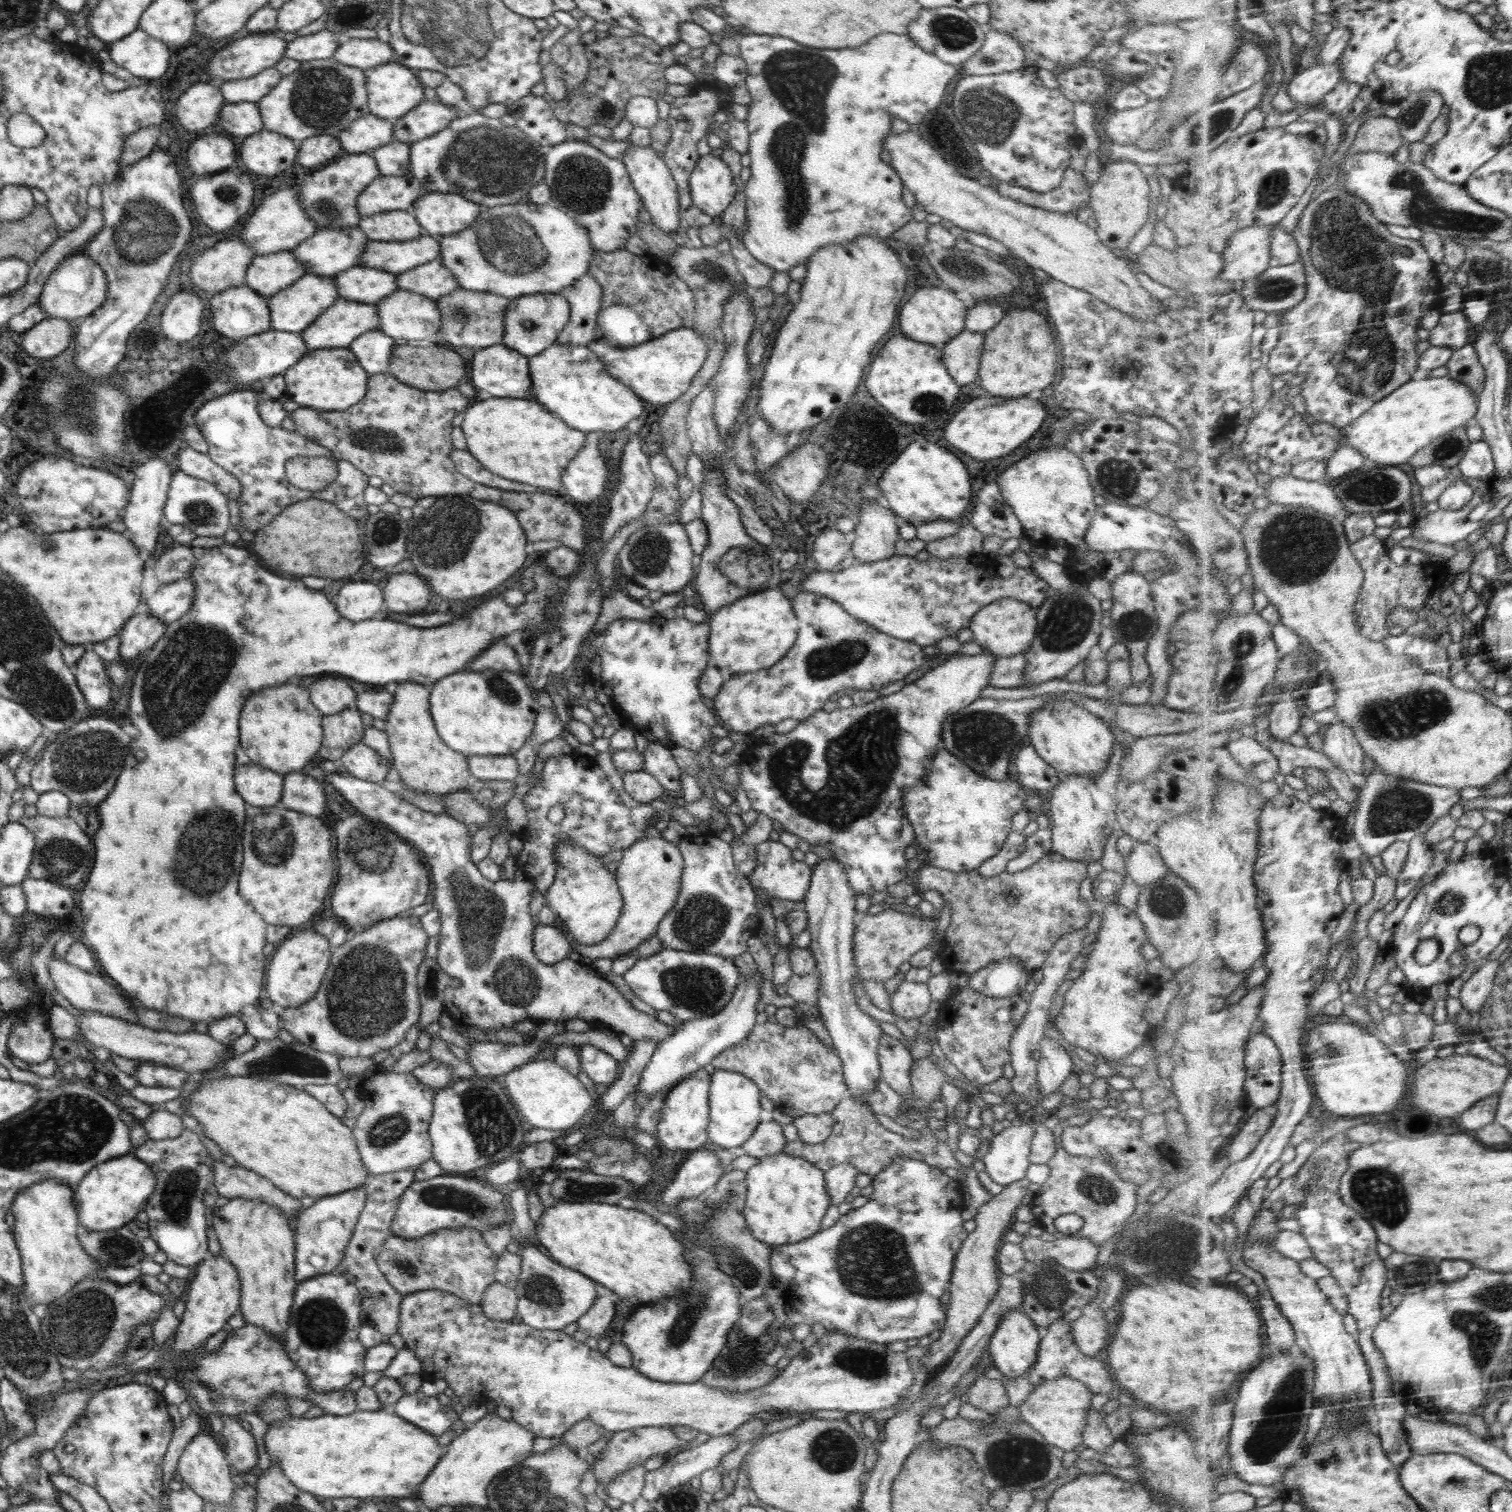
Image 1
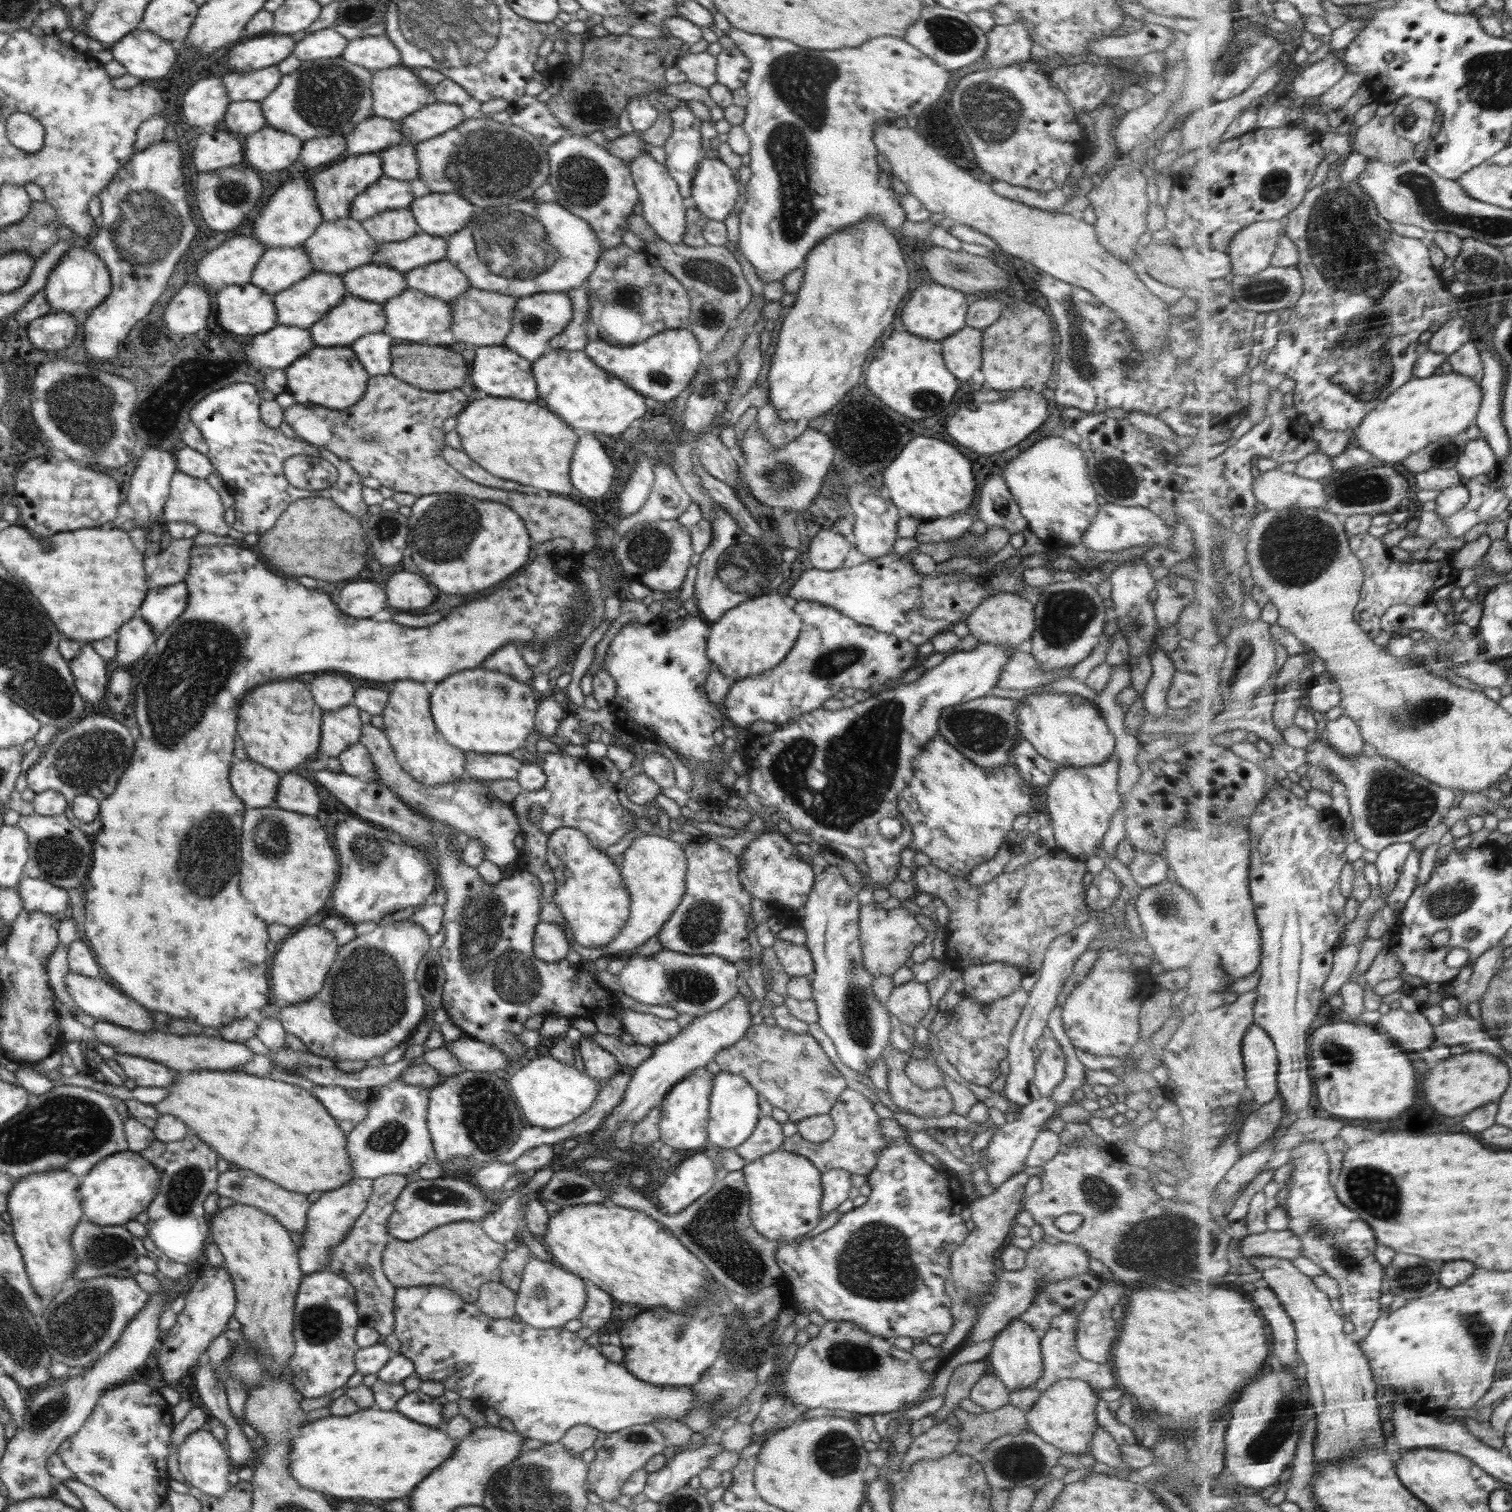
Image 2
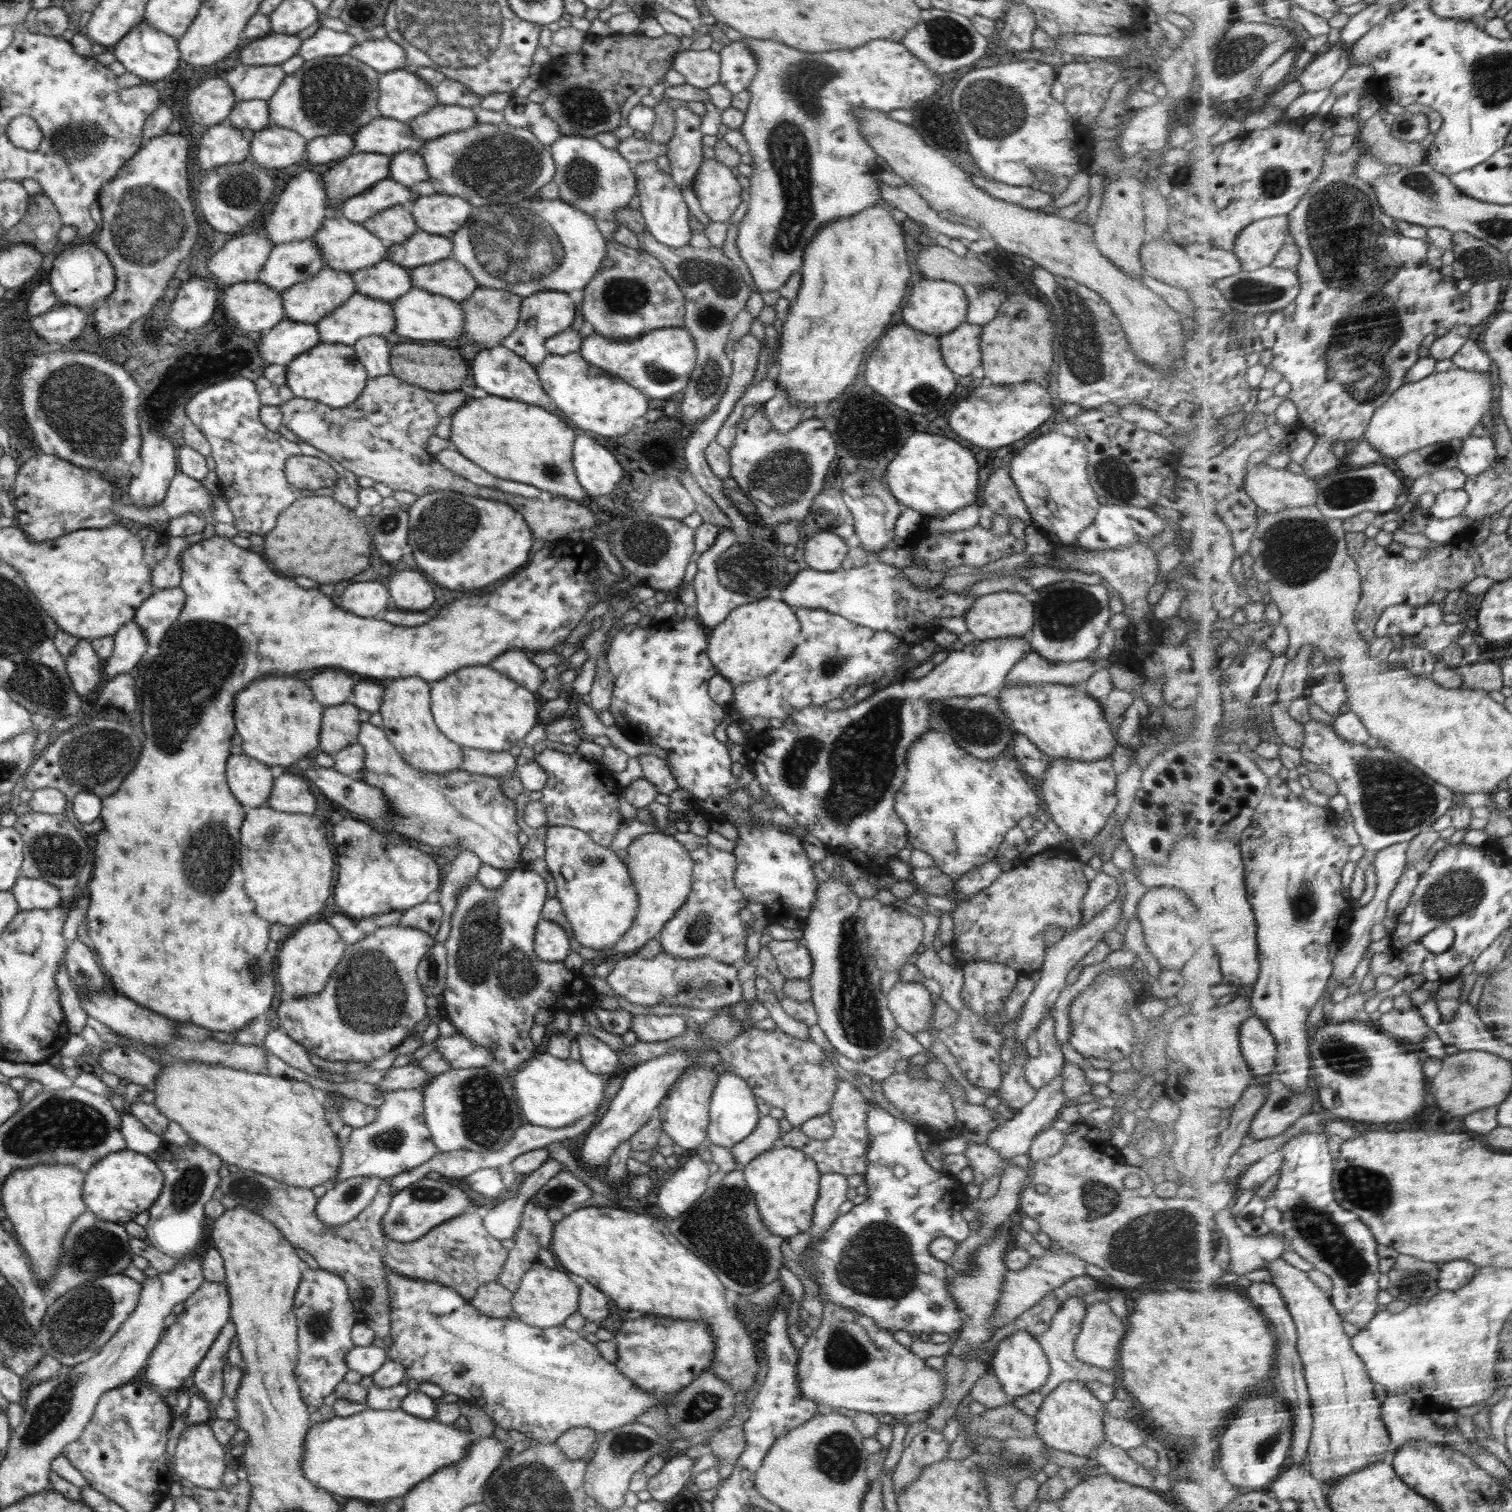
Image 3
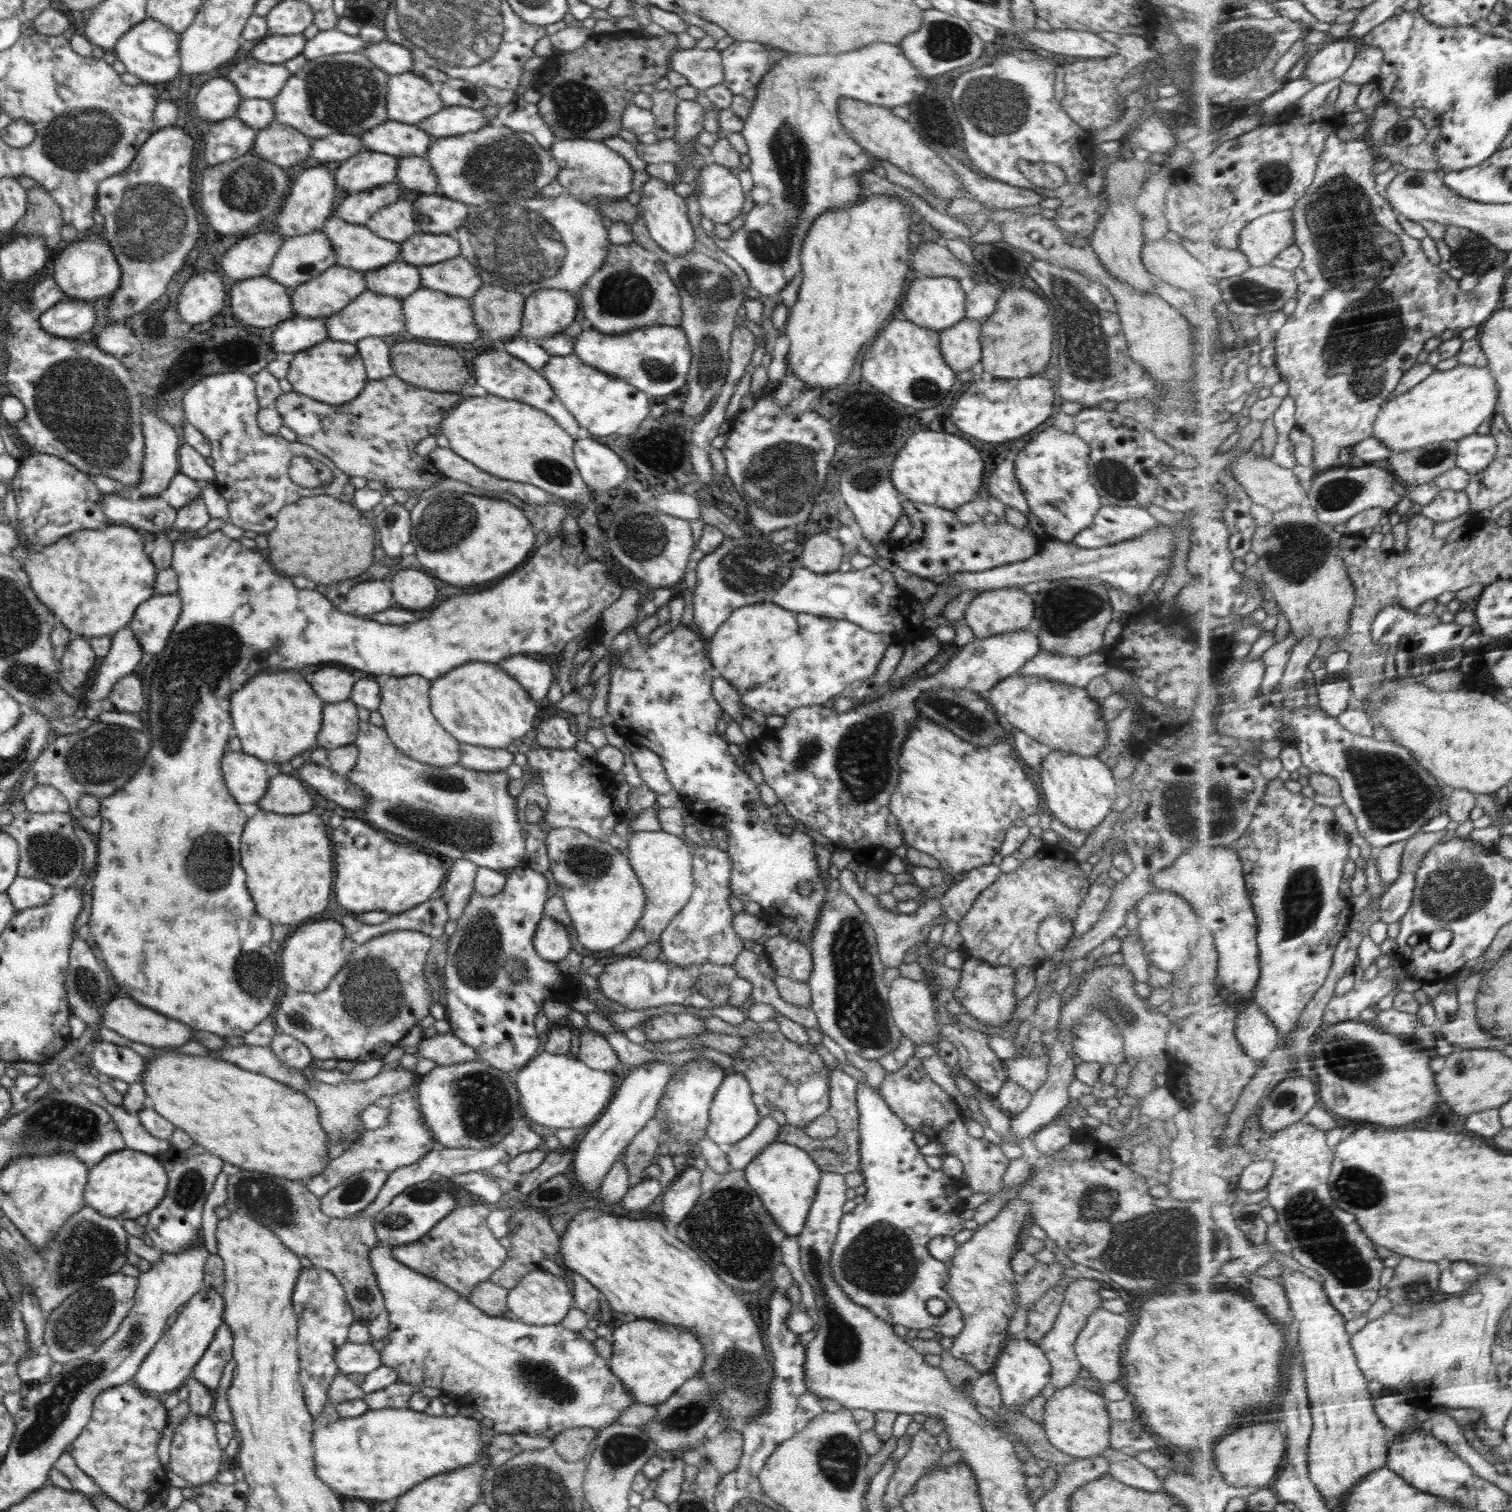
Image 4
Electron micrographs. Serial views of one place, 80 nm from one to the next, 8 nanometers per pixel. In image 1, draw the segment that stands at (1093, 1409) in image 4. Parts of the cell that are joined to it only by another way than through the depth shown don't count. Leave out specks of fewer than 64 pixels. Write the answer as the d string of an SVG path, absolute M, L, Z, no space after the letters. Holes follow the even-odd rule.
M1059 1377L1046 1381L1034 1387L1026 1402L1018 1405L1021 1420L1027 1422L1042 1438L1052 1446L1057 1446L1066 1452L1074 1450L1083 1442L1083 1432L1086 1428L1087 1412L1091 1408L1093 1393L1078 1380L1069 1377Z

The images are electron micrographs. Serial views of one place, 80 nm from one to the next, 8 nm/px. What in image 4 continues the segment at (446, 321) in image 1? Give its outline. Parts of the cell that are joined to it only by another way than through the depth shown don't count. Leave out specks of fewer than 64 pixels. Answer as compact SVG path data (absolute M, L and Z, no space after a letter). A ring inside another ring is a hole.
M483 286L470 299L470 310L483 342L504 342L521 330L525 296L500 286Z

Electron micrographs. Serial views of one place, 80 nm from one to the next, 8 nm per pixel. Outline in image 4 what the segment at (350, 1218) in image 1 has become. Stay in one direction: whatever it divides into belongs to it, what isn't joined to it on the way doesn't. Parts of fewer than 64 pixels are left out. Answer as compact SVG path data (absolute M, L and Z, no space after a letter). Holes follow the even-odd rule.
M363 1170L345 1178L320 1199L320 1210L341 1220L360 1214L375 1201L388 1175L386 1171Z

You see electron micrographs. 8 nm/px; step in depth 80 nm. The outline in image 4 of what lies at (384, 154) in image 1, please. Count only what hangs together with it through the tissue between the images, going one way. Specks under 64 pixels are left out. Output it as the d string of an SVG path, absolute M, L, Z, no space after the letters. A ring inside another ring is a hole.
M401 156L397 159L397 177L404 188L424 195L436 194L438 181L428 157Z

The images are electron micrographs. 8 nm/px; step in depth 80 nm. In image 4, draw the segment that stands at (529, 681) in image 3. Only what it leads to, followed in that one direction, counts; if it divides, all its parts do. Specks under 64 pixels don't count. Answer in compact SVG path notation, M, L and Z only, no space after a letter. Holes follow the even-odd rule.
M517 654L516 658L500 662L500 668L516 679L537 704L545 704L554 675L548 664L527 657L526 654Z

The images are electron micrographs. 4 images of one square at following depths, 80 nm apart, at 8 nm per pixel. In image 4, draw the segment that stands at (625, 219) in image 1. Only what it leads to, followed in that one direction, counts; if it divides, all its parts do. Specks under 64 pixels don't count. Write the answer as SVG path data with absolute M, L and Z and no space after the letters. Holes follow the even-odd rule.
M586 138L557 139L550 152L556 159L559 171L556 181L567 188L567 194L588 203L599 211L599 200L626 199L632 189L632 167L619 153L604 145L601 141Z

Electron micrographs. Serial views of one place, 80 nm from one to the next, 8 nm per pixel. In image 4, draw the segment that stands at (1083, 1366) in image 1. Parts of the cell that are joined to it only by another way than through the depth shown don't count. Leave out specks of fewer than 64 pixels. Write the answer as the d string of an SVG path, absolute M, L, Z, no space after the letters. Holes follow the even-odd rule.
M1086 1278L1076 1280L1076 1282L1072 1282L1070 1286L1066 1287L1053 1329L1048 1334L1045 1334L1045 1337L1039 1343L1039 1347L1044 1351L1052 1370L1048 1385L1041 1391L1042 1396L1050 1398L1054 1392L1062 1388L1066 1389L1066 1386L1072 1385L1074 1379L1078 1378L1083 1367L1077 1359L1075 1344L1077 1336L1084 1328L1086 1321L1088 1321L1088 1317L1101 1306L1103 1299L1098 1295L1098 1290L1100 1289L1098 1281L1087 1280Z

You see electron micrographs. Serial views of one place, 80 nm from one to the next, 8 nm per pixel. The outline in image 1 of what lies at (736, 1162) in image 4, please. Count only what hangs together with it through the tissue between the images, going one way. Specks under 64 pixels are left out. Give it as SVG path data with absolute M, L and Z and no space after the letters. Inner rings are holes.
M773 1120L760 1121L752 1136L740 1148L744 1150L744 1154L761 1159L782 1153L786 1144L782 1125Z

